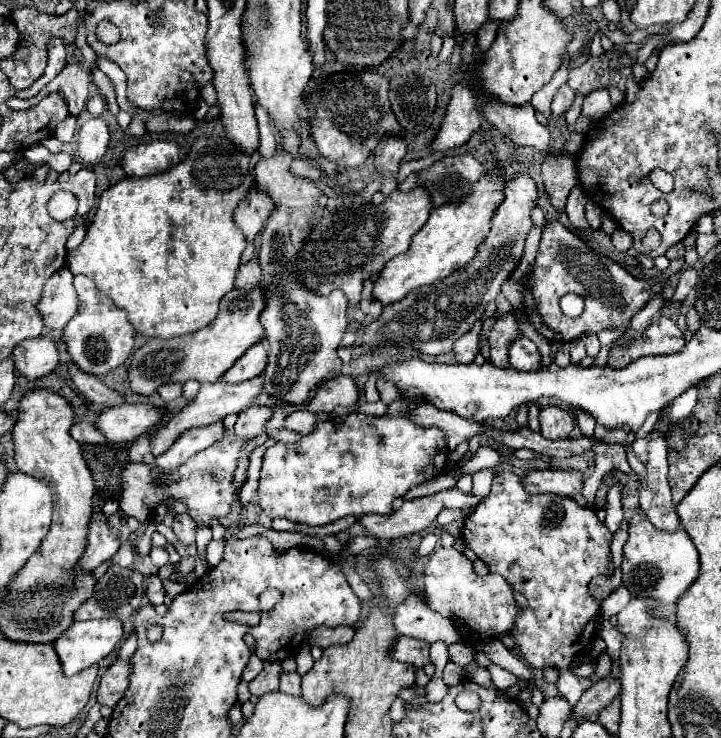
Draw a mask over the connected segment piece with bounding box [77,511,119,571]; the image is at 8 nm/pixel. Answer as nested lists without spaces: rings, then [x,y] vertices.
[[[97,511],[93,515],[93,525],[89,527],[89,535],[87,535],[87,547],[81,555],[81,559],[77,561],[77,569],[79,571],[93,571],[97,569],[103,561],[111,559],[119,549],[119,539],[111,537],[107,525],[105,525],[105,517],[101,511]]]

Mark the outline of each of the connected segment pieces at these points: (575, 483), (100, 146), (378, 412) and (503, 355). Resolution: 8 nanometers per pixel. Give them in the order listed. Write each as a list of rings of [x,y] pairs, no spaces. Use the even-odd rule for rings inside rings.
[[[543,469],[523,477],[523,485],[529,493],[555,493],[563,497],[581,493],[583,483],[585,475],[577,469]]]
[[[91,119],[85,121],[77,133],[77,153],[85,165],[97,165],[109,145],[109,129],[105,121]]]
[[[379,400],[373,403],[363,403],[359,406],[359,413],[373,416],[383,416],[387,413],[387,404]]]
[[[511,313],[503,315],[501,319],[497,319],[497,323],[493,325],[491,329],[491,335],[489,335],[489,347],[491,347],[491,361],[497,365],[497,367],[509,367],[509,361],[507,361],[507,347],[509,343],[519,337],[519,329],[517,329],[517,321]]]

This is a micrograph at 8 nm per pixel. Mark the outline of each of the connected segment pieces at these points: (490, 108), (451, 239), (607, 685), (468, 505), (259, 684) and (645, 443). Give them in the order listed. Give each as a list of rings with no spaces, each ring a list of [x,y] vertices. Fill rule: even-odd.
[[[483,99],[483,113],[489,123],[493,123],[503,135],[507,135],[517,145],[529,145],[545,155],[553,155],[551,131],[535,119],[531,105],[511,107],[491,99]],[[501,119],[501,123],[497,123]]]
[[[489,173],[489,179],[485,177],[479,179],[479,183],[475,183],[473,193],[465,201],[435,207],[423,229],[413,235],[409,251],[389,259],[385,267],[379,271],[379,275],[373,281],[373,299],[387,307],[405,299],[407,293],[417,291],[423,285],[437,283],[453,271],[465,267],[465,263],[469,263],[475,257],[475,249],[481,243],[481,239],[489,233],[489,219],[495,207],[501,203],[501,199],[503,181]]]
[[[601,679],[597,683],[593,683],[579,699],[577,705],[573,705],[571,715],[575,719],[587,719],[591,715],[601,713],[617,695],[621,693],[621,683],[617,679]]]
[[[453,487],[453,489],[441,491],[441,493],[435,493],[435,495],[429,495],[429,497],[419,497],[419,499],[405,501],[403,507],[397,509],[397,511],[393,511],[391,515],[361,515],[357,519],[357,523],[365,529],[365,537],[373,537],[377,543],[381,543],[383,539],[401,539],[401,537],[407,537],[407,535],[413,535],[413,533],[419,533],[419,531],[427,529],[435,521],[437,513],[443,507],[473,509],[477,505],[479,505],[479,499],[475,499],[473,495],[461,493],[457,487]]]
[[[265,661],[263,671],[249,683],[249,691],[253,697],[261,697],[267,691],[277,691],[279,689],[279,673],[281,665],[275,661]]]
[[[653,427],[653,429],[647,433],[647,437],[633,441],[633,451],[635,451],[635,455],[639,457],[639,461],[643,461],[643,463],[647,461],[647,455],[649,455],[649,437],[651,437],[655,431],[657,431],[657,427]]]

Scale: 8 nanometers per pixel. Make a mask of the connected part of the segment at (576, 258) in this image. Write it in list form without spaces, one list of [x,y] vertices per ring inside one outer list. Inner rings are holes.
[[[557,221],[545,225],[533,277],[523,287],[527,319],[533,323],[539,335],[557,343],[579,339],[583,333],[597,333],[619,327],[627,329],[631,317],[637,315],[651,297],[653,291],[647,281],[635,279],[613,259],[595,253],[575,233]],[[567,293],[575,293],[585,299],[585,309],[577,319],[565,317],[559,309],[559,299]]]

